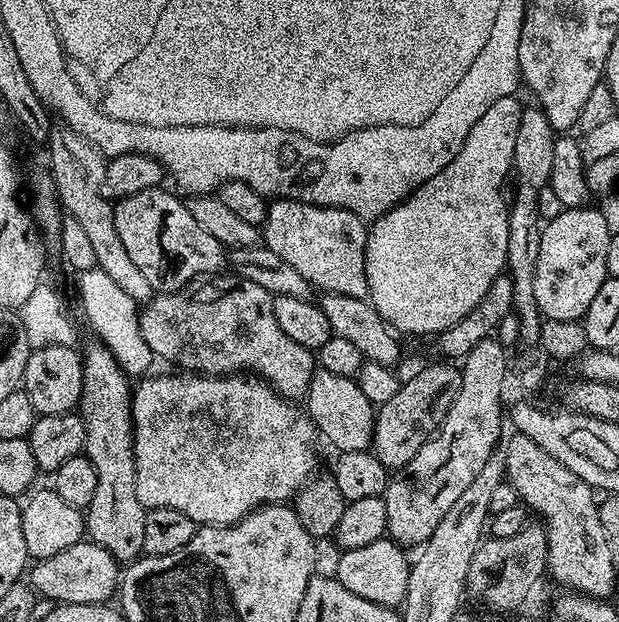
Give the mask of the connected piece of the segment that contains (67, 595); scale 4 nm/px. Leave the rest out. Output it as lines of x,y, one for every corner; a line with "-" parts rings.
81,542
31,565
30,584
41,597
62,604
102,604
111,601
122,579
121,565
102,546

